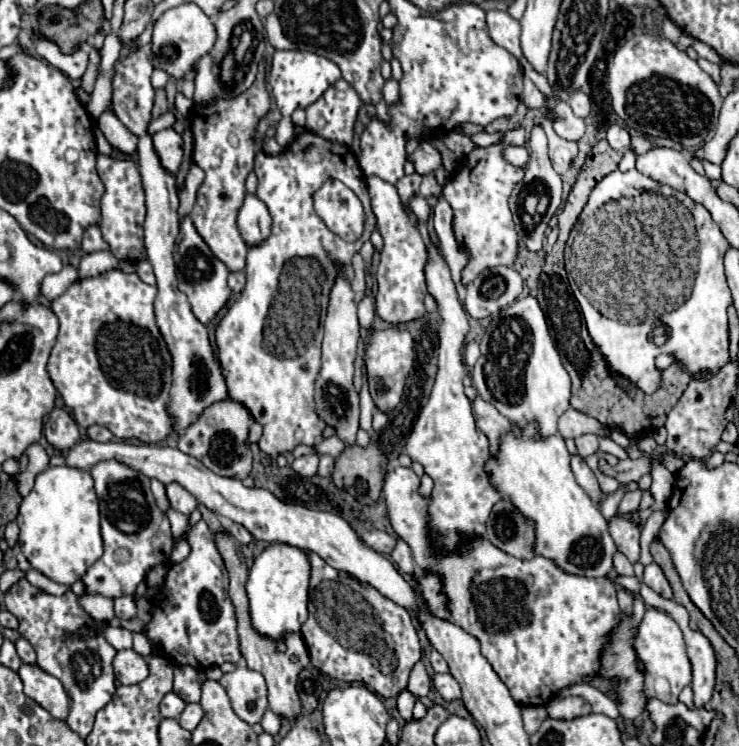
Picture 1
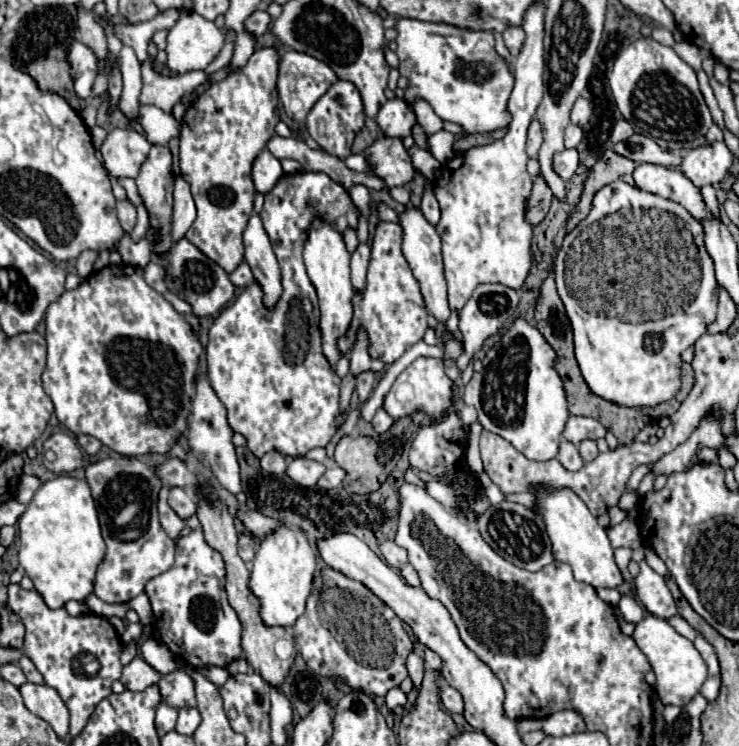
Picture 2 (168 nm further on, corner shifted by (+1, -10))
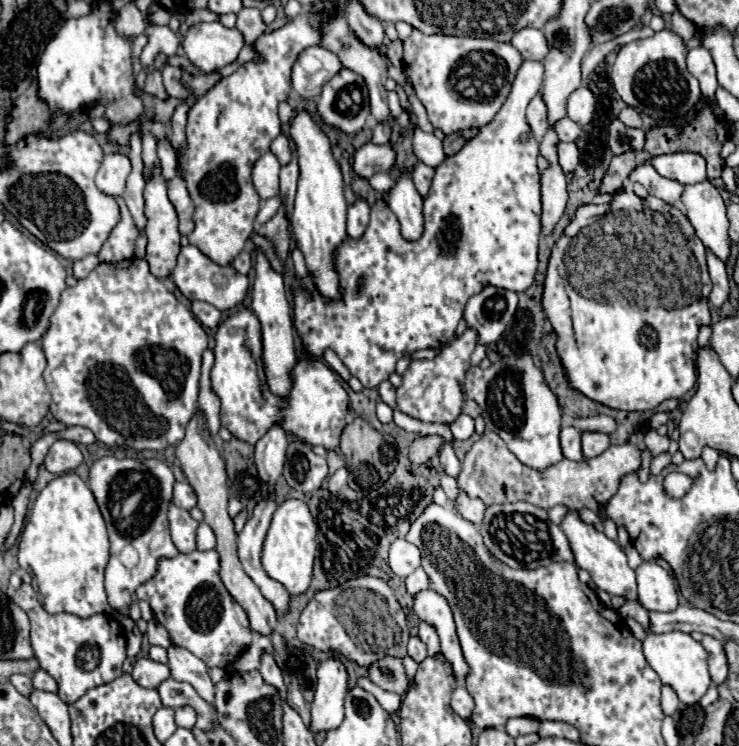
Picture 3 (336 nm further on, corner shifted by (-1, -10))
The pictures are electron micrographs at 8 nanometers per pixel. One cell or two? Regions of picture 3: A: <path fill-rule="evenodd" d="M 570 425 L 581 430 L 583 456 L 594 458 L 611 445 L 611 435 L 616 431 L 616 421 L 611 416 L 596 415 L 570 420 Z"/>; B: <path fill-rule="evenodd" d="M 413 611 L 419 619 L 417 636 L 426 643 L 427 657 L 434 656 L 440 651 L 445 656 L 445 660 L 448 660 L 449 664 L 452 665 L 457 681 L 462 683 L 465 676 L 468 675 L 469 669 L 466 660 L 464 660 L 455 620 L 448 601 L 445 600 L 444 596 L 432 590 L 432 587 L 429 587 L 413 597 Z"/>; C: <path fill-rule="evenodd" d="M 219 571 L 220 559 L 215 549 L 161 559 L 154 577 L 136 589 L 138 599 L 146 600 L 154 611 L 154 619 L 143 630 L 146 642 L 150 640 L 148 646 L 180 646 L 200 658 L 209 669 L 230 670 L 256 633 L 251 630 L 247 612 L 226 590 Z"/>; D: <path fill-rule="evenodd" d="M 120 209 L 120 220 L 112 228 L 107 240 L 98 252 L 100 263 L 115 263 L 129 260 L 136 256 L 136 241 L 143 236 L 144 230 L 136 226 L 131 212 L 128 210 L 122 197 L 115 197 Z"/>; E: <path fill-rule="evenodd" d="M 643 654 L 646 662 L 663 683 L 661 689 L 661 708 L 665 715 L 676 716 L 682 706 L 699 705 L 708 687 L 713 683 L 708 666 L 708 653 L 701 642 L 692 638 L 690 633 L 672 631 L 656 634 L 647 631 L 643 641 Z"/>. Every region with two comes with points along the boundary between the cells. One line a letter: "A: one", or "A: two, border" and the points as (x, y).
A: two, border (582, 432), (585, 430), (602, 431), (610, 435)
B: two, border (419, 620), (427, 622), (435, 630), (439, 639), (440, 650)
C: two, border (154, 620), (167, 631), (173, 644)
D: one
E: two, border (663, 684), (666, 683), (672, 689), (682, 705)

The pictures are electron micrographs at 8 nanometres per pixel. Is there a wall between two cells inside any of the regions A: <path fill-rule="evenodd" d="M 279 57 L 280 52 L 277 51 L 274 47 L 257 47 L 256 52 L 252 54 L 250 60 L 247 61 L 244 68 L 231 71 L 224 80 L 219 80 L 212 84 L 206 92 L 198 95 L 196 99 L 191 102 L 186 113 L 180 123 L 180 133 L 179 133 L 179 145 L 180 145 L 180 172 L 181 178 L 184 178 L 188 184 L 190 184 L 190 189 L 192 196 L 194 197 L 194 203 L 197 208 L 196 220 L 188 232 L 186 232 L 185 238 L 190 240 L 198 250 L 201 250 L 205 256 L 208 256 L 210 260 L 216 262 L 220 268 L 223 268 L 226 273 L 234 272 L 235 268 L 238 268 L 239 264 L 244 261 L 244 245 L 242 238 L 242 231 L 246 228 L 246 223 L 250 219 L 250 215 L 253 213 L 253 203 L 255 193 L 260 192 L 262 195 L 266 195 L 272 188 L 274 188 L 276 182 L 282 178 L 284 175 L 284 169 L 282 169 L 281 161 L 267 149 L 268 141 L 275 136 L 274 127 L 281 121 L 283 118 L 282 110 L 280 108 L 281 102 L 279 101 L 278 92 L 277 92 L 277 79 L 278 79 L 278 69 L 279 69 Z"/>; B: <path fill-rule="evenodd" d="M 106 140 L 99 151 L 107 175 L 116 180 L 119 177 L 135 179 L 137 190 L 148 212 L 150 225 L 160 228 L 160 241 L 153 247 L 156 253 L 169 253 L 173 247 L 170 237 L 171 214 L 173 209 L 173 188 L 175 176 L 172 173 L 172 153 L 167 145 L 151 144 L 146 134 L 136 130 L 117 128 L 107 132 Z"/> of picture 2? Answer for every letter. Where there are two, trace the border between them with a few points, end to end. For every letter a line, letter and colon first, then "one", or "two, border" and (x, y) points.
A: two, border (266, 149), (251, 164), (251, 180), (257, 191)
B: two, border (153, 145), (147, 151), (135, 179)

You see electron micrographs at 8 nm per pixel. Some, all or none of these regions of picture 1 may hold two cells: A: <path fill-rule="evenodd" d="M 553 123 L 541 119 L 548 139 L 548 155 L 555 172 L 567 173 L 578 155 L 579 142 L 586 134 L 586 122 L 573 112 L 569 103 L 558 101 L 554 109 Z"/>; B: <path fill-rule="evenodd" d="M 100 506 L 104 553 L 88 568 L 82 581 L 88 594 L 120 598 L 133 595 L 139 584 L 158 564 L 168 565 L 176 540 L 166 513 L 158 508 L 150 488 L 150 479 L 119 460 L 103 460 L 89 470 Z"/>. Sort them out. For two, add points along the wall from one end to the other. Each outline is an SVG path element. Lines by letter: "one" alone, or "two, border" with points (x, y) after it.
A: two, border (552, 123), (552, 128), (559, 136), (578, 142)
B: one

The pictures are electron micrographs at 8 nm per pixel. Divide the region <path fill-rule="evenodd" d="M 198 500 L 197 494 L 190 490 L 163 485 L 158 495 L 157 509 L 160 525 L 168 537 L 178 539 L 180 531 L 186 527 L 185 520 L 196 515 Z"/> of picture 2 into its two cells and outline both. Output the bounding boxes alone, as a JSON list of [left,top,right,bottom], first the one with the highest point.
[[157,485,186,540],[167,488,199,520]]

